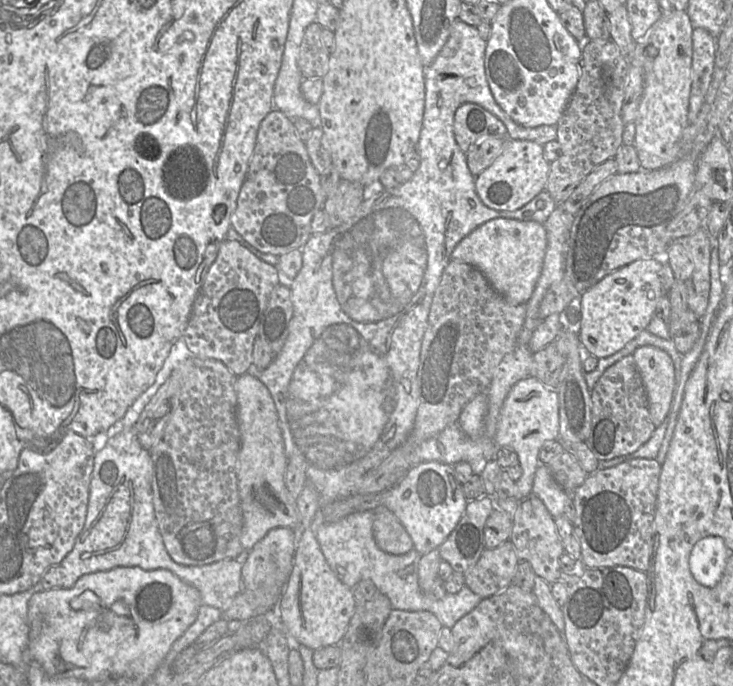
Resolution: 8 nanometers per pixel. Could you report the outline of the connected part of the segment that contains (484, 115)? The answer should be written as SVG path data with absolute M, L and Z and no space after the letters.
M464 103L454 115L454 137L460 150L466 153L469 147L483 138L507 139L507 129L495 115L476 103Z

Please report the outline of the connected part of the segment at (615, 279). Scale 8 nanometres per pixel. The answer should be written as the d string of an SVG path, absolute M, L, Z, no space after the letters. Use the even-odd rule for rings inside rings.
M661 255L661 261L654 258L639 259L605 276L579 297L579 339L585 354L598 359L609 357L648 327L660 298L668 295L661 282L661 270L665 262L668 262L666 255Z

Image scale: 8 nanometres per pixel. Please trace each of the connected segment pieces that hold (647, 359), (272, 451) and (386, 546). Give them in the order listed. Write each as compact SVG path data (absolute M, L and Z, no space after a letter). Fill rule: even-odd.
M654 346L639 347L633 356L646 391L651 420L658 427L669 415L676 391L673 361Z
M253 374L237 376L237 420L241 435L241 448L237 461L237 482L243 527L240 543L249 552L271 529L295 529L300 524L296 499L285 485L288 457L279 425L278 412L268 388Z
M384 506L373 511L372 531L376 545L385 553L404 555L413 549L413 541L404 526Z

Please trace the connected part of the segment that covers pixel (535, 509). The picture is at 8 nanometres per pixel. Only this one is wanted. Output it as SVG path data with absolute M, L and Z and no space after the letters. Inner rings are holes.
M530 495L519 502L509 541L514 545L519 560L528 562L536 576L549 584L559 581L560 557L565 553L564 544L558 534L555 519L535 495Z

